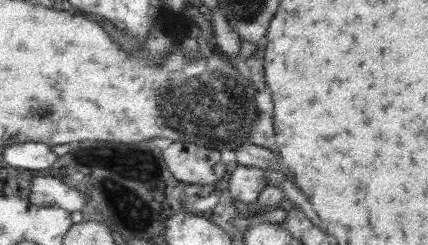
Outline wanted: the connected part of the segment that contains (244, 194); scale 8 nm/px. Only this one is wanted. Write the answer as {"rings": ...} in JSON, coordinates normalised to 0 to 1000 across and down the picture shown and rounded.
{"rings":[[[556,669],[535,722],[535,780],[547,824],[598,837],[607,788],[629,755],[614,686]]]}

